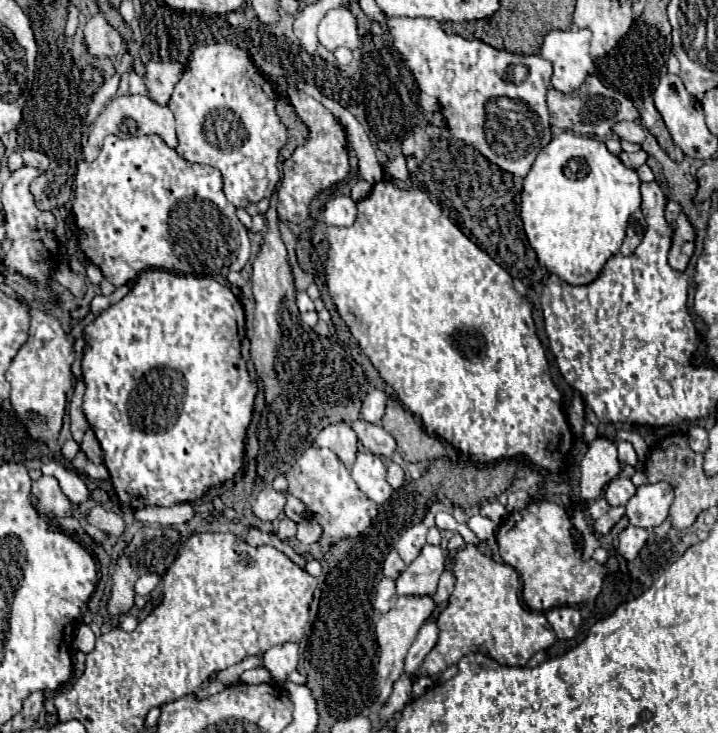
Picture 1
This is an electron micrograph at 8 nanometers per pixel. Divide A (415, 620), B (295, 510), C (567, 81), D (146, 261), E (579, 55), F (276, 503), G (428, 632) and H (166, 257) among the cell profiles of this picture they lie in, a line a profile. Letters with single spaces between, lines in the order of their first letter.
A
B
C E
D H
F
G

